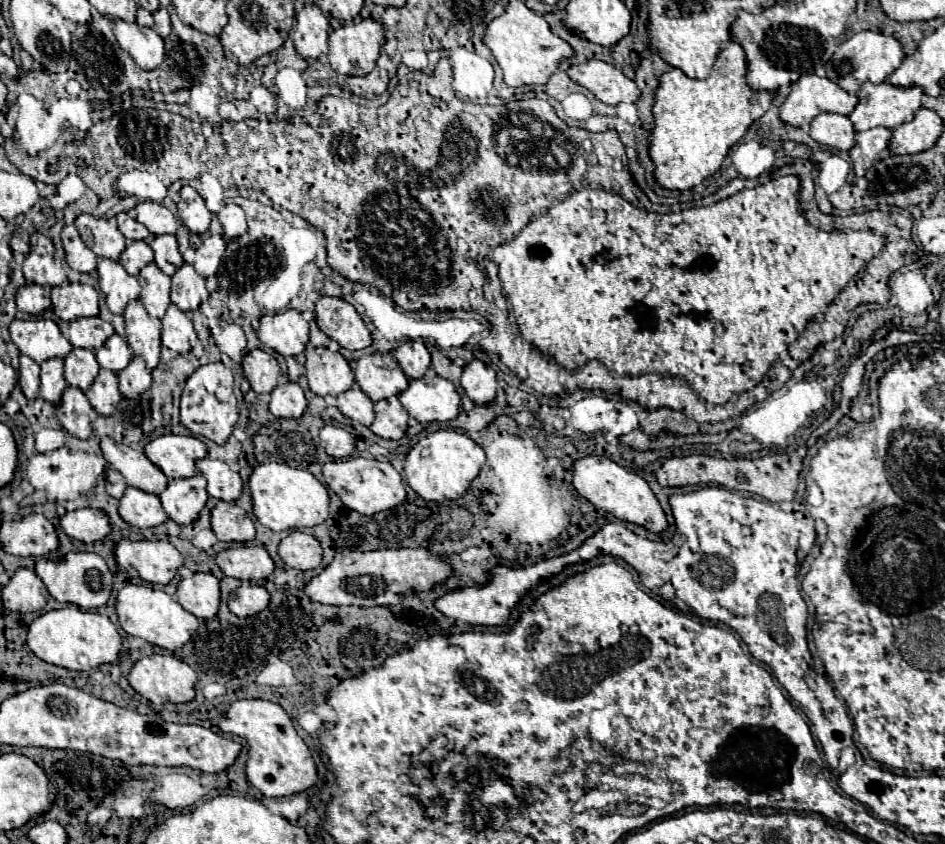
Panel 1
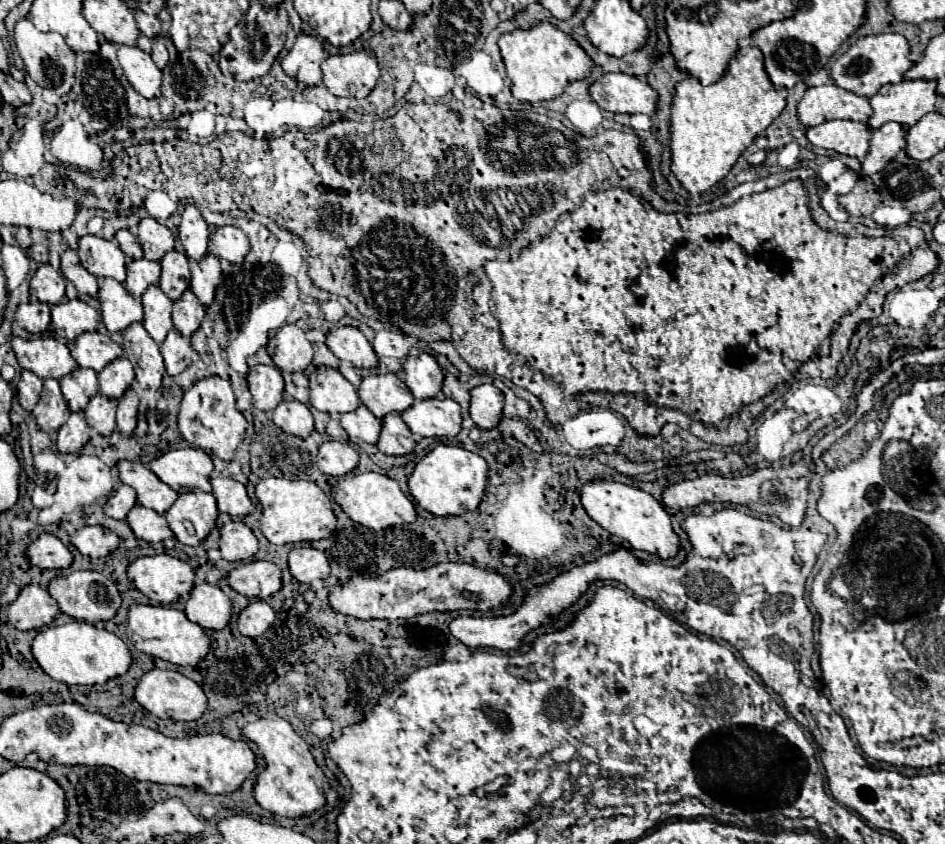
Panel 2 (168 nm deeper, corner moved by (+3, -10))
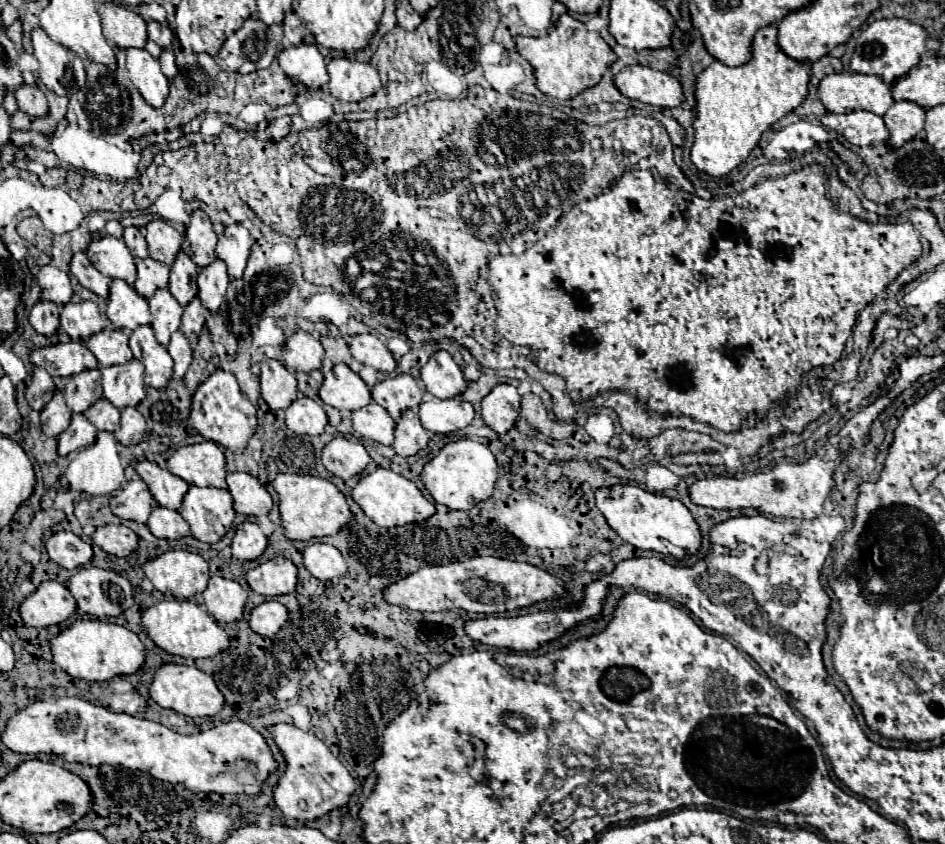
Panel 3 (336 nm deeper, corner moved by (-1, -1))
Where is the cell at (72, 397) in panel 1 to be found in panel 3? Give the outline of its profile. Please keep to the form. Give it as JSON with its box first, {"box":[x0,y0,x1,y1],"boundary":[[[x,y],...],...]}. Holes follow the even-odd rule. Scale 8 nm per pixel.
{"box":[58,414,98,456],"boundary":[[[74,414],[68,430],[58,436],[58,454],[66,456],[78,448],[92,446],[96,442],[98,430],[82,414]]]}

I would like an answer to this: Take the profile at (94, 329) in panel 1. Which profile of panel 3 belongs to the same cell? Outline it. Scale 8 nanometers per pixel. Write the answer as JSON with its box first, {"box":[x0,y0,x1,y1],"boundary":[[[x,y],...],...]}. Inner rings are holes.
{"box":[86,328,132,366],"boundary":[[[106,328],[86,340],[86,348],[98,358],[100,366],[114,366],[132,360],[128,336],[122,330]]]}

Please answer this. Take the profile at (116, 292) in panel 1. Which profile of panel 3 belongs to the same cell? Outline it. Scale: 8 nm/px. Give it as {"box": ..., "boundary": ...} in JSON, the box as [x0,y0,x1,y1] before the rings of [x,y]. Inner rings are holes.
{"box":[106,280,152,330],"boundary":[[[124,280],[112,282],[106,316],[116,328],[128,328],[128,330],[152,322],[146,298],[138,296],[138,292]]]}

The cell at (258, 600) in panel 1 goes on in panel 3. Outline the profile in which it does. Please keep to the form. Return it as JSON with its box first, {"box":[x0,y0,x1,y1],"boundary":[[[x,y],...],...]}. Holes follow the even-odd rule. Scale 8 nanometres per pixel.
{"box":[250,600,288,636],"boundary":[[[268,600],[252,610],[250,628],[260,636],[274,636],[288,620],[288,610],[278,600]]]}

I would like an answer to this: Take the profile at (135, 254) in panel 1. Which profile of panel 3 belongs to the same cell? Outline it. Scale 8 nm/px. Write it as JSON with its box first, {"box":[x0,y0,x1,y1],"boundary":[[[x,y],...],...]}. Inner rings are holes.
{"box":[136,258,170,298],"boundary":[[[144,258],[144,260],[136,260],[136,268],[138,268],[138,278],[136,278],[136,292],[144,298],[150,298],[156,290],[166,288],[168,286],[168,274],[170,268],[162,262],[156,262],[152,258]]]}

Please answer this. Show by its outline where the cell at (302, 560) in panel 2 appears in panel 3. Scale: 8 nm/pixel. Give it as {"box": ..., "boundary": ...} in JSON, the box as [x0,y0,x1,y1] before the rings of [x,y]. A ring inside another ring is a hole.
{"box":[304,544,348,580],"boundary":[[[310,544],[304,550],[304,566],[318,580],[334,580],[348,572],[344,556],[330,544]]]}

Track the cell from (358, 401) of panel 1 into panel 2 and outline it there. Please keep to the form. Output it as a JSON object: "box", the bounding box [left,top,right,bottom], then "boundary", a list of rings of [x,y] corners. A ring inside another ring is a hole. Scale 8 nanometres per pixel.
{"box":[340,405,380,443],"boundary":[[[360,405],[356,411],[340,415],[340,425],[346,429],[350,439],[360,439],[366,443],[376,443],[380,435],[380,419],[374,417],[364,405]]]}

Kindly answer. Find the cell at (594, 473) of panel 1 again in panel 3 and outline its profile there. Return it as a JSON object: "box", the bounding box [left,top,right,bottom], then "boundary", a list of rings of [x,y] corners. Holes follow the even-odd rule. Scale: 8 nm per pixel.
{"box":[596,484,702,554],"boundary":[[[622,484],[622,486],[596,490],[596,506],[604,514],[610,528],[634,548],[664,552],[664,540],[666,540],[674,546],[686,548],[688,554],[696,554],[702,544],[700,526],[696,524],[694,516],[680,500],[648,492],[636,484]]]}

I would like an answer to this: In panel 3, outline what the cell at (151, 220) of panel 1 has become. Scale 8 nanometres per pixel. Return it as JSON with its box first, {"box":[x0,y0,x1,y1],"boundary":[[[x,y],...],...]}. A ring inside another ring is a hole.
{"box":[146,220,184,266],"boundary":[[[152,220],[150,224],[146,224],[146,242],[154,260],[172,266],[176,254],[180,252],[184,236],[168,222]]]}

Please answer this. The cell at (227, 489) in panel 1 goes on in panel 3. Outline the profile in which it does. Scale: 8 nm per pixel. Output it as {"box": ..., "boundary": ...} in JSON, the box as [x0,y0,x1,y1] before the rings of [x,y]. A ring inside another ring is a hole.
{"box":[228,474,272,516],"boundary":[[[228,474],[228,490],[234,498],[234,510],[246,516],[266,516],[272,510],[272,496],[268,490],[250,474]]]}

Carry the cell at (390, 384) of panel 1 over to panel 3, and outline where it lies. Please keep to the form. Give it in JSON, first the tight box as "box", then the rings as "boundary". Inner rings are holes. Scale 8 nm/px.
{"box":[372,374,424,420],"boundary":[[[400,374],[376,384],[372,388],[372,398],[376,404],[386,408],[394,420],[398,420],[404,410],[420,406],[424,398],[424,388],[410,374]]]}

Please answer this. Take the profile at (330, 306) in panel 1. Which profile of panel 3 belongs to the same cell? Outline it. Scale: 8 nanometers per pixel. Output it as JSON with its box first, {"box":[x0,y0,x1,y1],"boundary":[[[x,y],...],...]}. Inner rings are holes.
{"box":[350,334,396,372],"boundary":[[[372,334],[354,336],[350,342],[352,356],[362,362],[364,366],[372,366],[378,372],[392,372],[396,368],[396,360],[386,344]]]}

